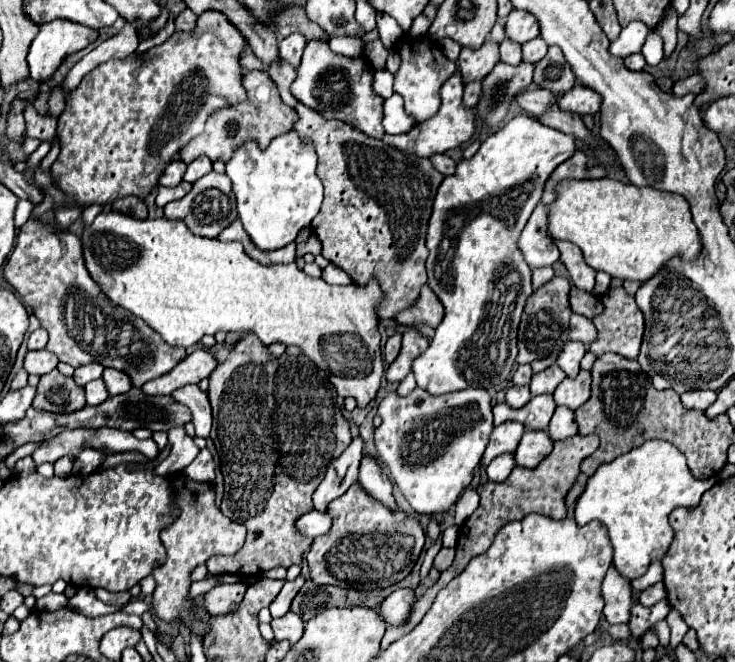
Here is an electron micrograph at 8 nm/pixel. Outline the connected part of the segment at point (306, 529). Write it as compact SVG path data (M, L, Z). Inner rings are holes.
M310 511L310 513L302 515L302 517L296 521L296 527L298 527L298 531L300 531L304 537L316 539L316 537L320 537L320 535L326 535L326 533L332 529L332 519L330 519L328 513Z

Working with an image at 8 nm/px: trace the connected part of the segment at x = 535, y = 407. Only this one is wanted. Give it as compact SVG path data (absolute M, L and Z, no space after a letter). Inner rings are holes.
M552 395L532 397L530 403L526 403L520 409L512 409L512 407L506 407L506 403L500 403L500 405L494 405L494 425L500 425L504 421L518 421L526 430L545 430L554 409L556 409L556 403Z

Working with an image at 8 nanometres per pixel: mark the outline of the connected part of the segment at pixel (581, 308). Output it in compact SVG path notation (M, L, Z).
M574 287L574 291L570 291L570 307L572 307L572 311L578 309L574 313L584 315L588 319L594 319L604 311L602 309L604 305L598 301L598 297L594 293L586 293L586 291L580 291L576 287Z

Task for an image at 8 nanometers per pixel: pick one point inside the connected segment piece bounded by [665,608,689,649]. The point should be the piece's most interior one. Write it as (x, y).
(678, 628)

